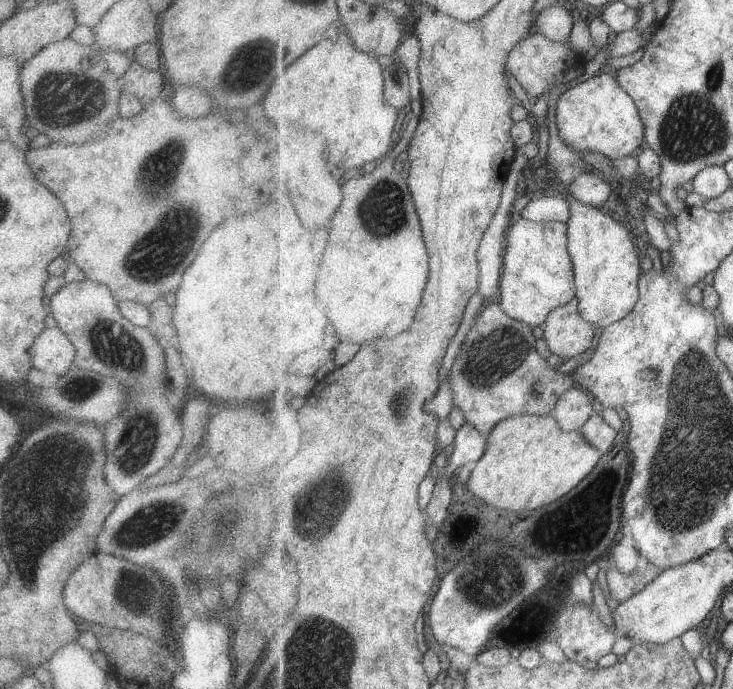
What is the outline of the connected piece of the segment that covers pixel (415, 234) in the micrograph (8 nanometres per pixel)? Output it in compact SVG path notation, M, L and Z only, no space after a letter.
M389 155L381 162L365 170L367 174L349 180L343 186L345 198L341 210L333 220L333 230L329 238L331 248L327 252L325 272L319 278L319 288L323 282L325 294L319 298L327 300L329 318L337 328L337 336L341 340L359 342L360 346L378 339L397 337L406 332L415 321L419 306L422 304L424 292L429 280L432 260L430 250L427 250L423 226L415 208L415 202L408 180L403 178L397 170L393 160L396 157Z

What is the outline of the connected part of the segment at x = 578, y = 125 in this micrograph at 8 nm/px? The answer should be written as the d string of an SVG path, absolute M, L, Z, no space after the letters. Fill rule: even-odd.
M607 69L566 90L556 107L559 136L573 152L592 151L617 159L637 156L645 145L646 129L637 106Z

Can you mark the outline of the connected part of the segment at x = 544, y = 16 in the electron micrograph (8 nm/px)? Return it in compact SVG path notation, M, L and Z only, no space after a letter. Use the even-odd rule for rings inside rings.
M557 2L538 14L534 31L552 42L565 43L569 41L574 26L571 14Z

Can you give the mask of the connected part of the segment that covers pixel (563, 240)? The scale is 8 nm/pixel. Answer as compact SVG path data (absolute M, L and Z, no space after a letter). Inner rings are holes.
M517 217L506 237L500 281L501 309L531 329L546 323L550 313L576 298L574 268L568 244L568 224L560 221L532 222Z

